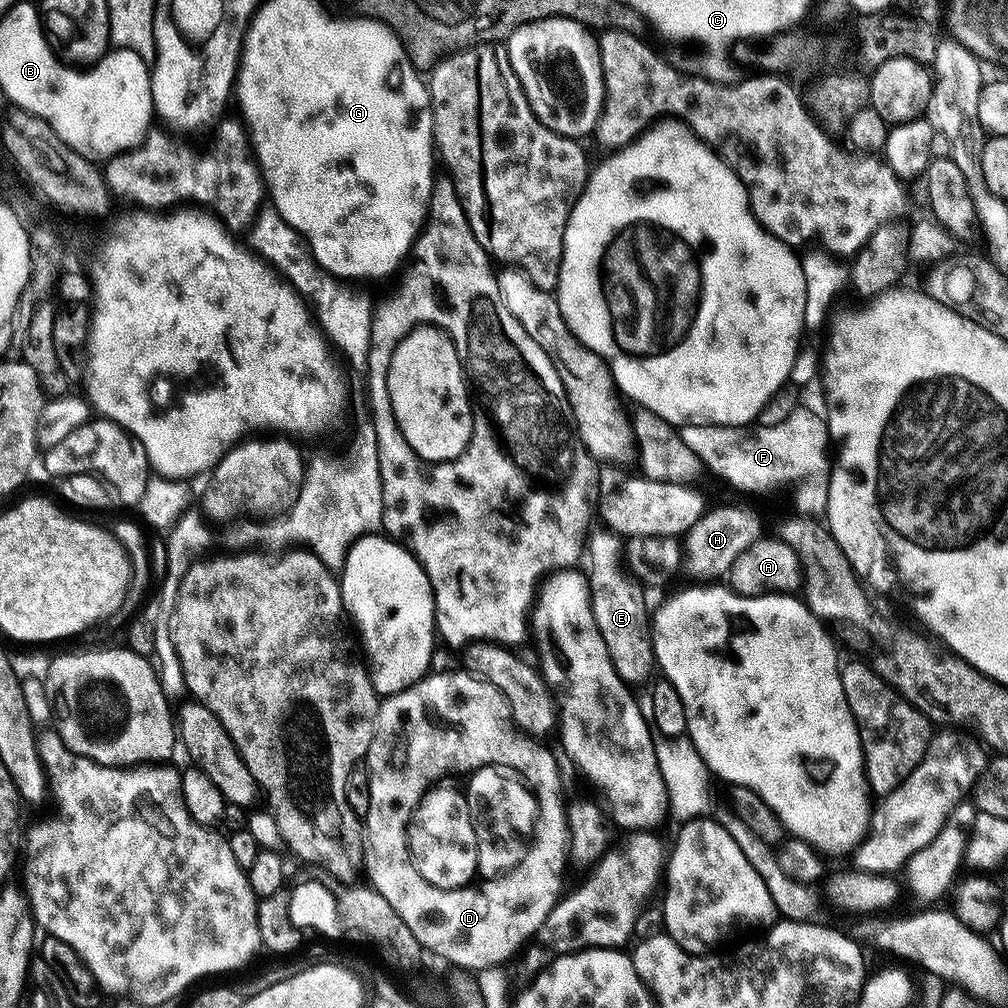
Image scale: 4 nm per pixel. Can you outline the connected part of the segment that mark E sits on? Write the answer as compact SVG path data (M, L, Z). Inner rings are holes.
M600 530L600 533L589 537L586 548L586 556L590 558L588 585L595 625L598 626L598 634L602 634L602 642L606 642L606 650L610 650L610 662L614 662L614 670L618 670L625 684L637 686L653 675L656 652L652 648L643 585L626 573L621 544L621 539L607 530Z

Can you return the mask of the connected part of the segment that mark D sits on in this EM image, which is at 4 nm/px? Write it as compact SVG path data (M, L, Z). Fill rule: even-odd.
M463 670L435 672L398 694L383 697L376 709L374 734L366 757L366 811L362 816L363 871L366 880L368 876L367 883L378 894L382 894L382 898L394 906L394 914L398 914L406 926L410 926L421 949L428 951L429 948L434 955L449 960L449 965L481 970L503 965L516 951L519 953L525 947L523 944L527 942L528 936L529 940L535 937L542 922L546 922L546 914L550 914L560 899L560 887L564 884L564 860L566 864L566 853L569 851L566 802L560 798L562 787L551 747L543 748L539 739L517 728L511 706L494 685ZM491 764L512 767L536 797L538 815L527 852L516 867L495 879L481 879L477 888L465 886L448 891L435 888L419 873L408 849L408 824L412 815L429 789L443 781L440 780L443 776L451 772L471 774Z

